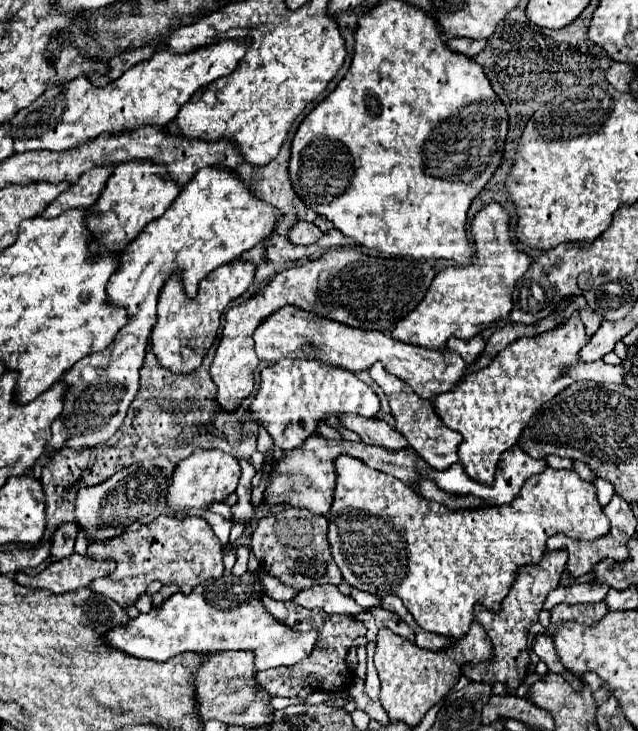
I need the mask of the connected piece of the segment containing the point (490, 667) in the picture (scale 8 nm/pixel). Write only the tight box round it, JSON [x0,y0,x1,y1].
[462,551,568,693]

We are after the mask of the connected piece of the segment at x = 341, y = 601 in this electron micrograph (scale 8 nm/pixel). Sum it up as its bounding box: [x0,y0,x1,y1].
[294,585,366,615]

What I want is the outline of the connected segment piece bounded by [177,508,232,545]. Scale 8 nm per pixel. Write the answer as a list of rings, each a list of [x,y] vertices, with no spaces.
[[[196,508],[190,509],[186,515],[177,515],[177,518],[181,519],[187,516],[202,517],[204,521],[208,521],[212,531],[214,531],[214,533],[216,533],[216,537],[220,539],[220,543],[222,543],[222,545],[226,545],[226,543],[228,543],[228,535],[230,535],[230,527],[232,527],[232,523],[230,523],[230,521],[224,521],[220,515],[212,513],[210,509]]]

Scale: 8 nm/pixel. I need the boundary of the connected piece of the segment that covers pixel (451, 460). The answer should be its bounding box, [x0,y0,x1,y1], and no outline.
[370,363,462,471]

